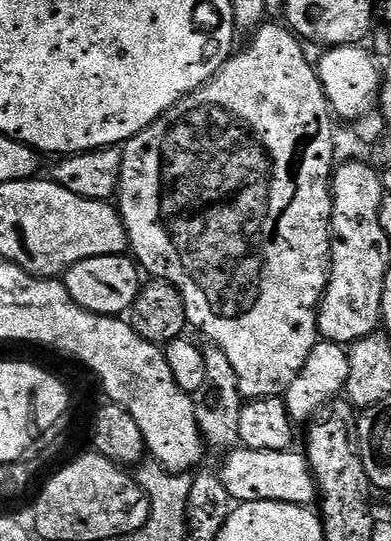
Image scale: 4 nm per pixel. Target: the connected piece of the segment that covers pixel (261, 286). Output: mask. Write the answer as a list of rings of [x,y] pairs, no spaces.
[[[264,22],[263,26],[250,36],[251,44],[244,51],[236,50],[211,82],[207,83],[204,87],[199,87],[194,93],[187,96],[186,99],[181,100],[177,107],[172,107],[166,115],[162,115],[157,121],[153,121],[153,125],[149,125],[141,133],[137,133],[132,139],[122,144],[123,169],[121,174],[119,174],[119,189],[117,195],[117,210],[127,230],[130,254],[134,256],[140,268],[146,274],[148,271],[148,276],[151,279],[166,279],[168,283],[173,284],[178,289],[181,297],[185,301],[185,313],[187,314],[188,324],[192,328],[196,327],[197,330],[204,331],[211,338],[208,340],[214,346],[219,347],[221,353],[225,353],[225,357],[229,357],[229,362],[233,364],[233,369],[237,372],[237,381],[239,382],[239,388],[241,389],[243,398],[247,401],[253,399],[277,399],[286,396],[287,391],[293,385],[293,381],[297,381],[301,369],[305,369],[305,361],[309,361],[309,353],[313,353],[315,344],[320,342],[321,339],[319,334],[319,305],[323,301],[324,293],[327,292],[327,280],[331,273],[331,204],[333,202],[331,180],[337,166],[337,158],[335,159],[336,120],[333,118],[331,103],[328,101],[326,93],[323,92],[323,86],[319,80],[316,64],[312,60],[311,63],[307,60],[306,49],[308,50],[308,48],[304,46],[299,36],[290,27],[284,25],[282,22],[279,22],[280,24],[271,22]]]

